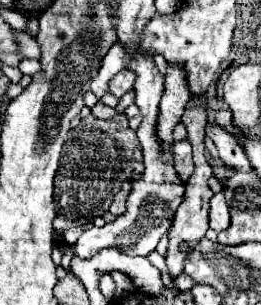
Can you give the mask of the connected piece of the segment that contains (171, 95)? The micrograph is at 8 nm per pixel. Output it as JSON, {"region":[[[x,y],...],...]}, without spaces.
{"region":[[[168,66],[164,96],[160,102],[160,118],[158,118],[158,136],[162,136],[162,144],[172,144],[172,130],[180,122],[190,92],[186,92],[186,80],[182,80],[182,72]]]}

